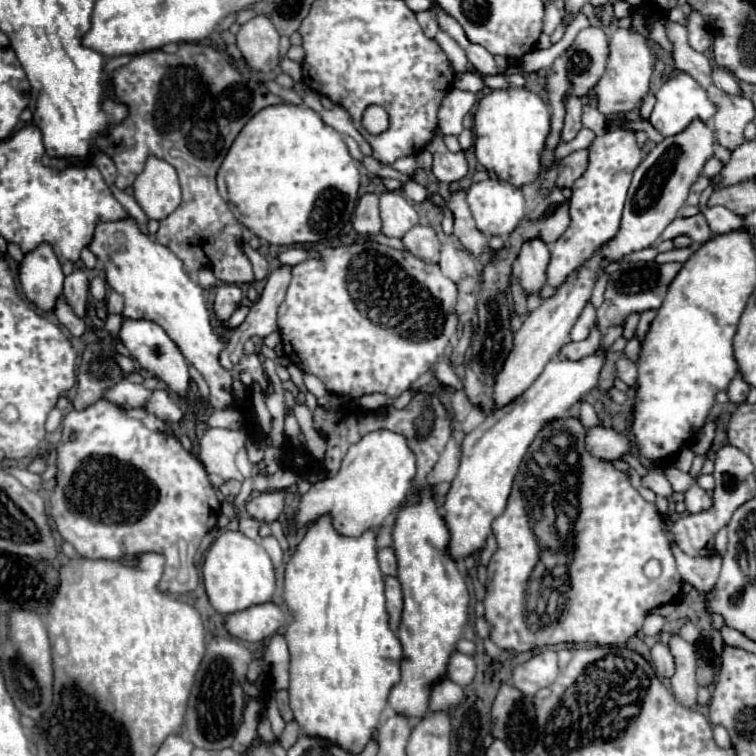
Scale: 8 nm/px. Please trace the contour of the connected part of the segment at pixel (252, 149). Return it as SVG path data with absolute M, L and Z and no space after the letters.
M290 103L266 107L246 123L222 161L220 177L224 179L224 187L220 189L224 189L234 217L272 245L318 243L338 237L352 217L360 185L358 163L350 157L344 137L334 127L326 125L316 111Z

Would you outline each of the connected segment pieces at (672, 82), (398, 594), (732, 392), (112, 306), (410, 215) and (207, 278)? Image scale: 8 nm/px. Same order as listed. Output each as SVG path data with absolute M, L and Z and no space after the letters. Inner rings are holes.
M680 73L678 77L664 81L664 85L656 91L656 105L654 105L648 121L660 135L668 137L668 135L676 135L680 131L684 131L694 119L710 121L714 113L716 113L716 107L714 107L714 103L708 101L706 91L690 75Z
M386 577L386 607L390 613L390 627L396 631L402 615L402 591L396 577Z
M740 373L732 379L730 387L728 387L728 399L734 403L734 405L742 405L746 403L746 397L748 397L748 391L750 391L750 385L742 381Z
M110 291L108 297L106 297L106 305L108 305L108 313L120 315L122 313L122 307L124 307L124 299L122 299L122 295Z
M384 191L380 195L380 215L382 233L386 237L402 239L402 235L406 235L406 231L418 223L416 209L398 191Z
M200 269L200 271L196 273L196 281L198 281L202 287L206 287L206 291L218 285L218 281L216 281L216 277L214 277L214 273L212 273L210 269Z

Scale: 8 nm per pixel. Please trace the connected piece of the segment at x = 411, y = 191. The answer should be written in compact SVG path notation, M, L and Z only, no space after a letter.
M406 181L406 183L402 183L402 191L404 191L406 197L410 197L412 201L426 201L426 199L428 199L428 191L426 191L422 185L418 185L416 181Z

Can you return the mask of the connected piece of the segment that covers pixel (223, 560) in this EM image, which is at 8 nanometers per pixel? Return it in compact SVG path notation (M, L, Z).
M224 531L210 545L202 563L202 577L210 605L222 615L230 615L258 603L268 603L276 589L276 575L268 553L262 545L240 531Z

